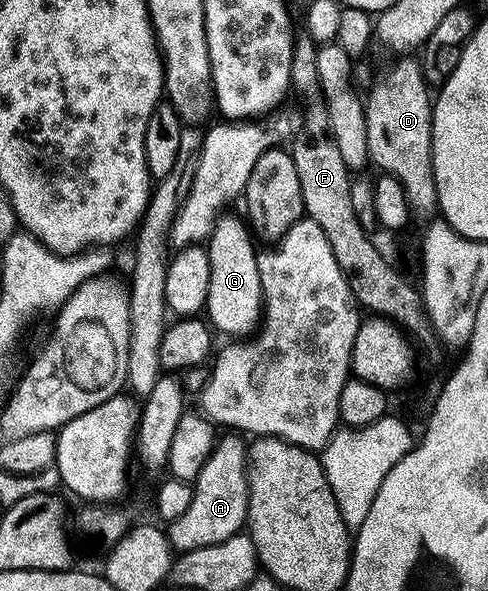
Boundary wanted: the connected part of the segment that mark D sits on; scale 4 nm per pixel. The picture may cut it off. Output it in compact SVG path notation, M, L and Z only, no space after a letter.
M397 59L378 79L364 98L368 160L381 168L387 177L394 177L407 195L409 212L414 218L438 216L437 188L433 174L433 102L430 86L421 73L417 59Z

